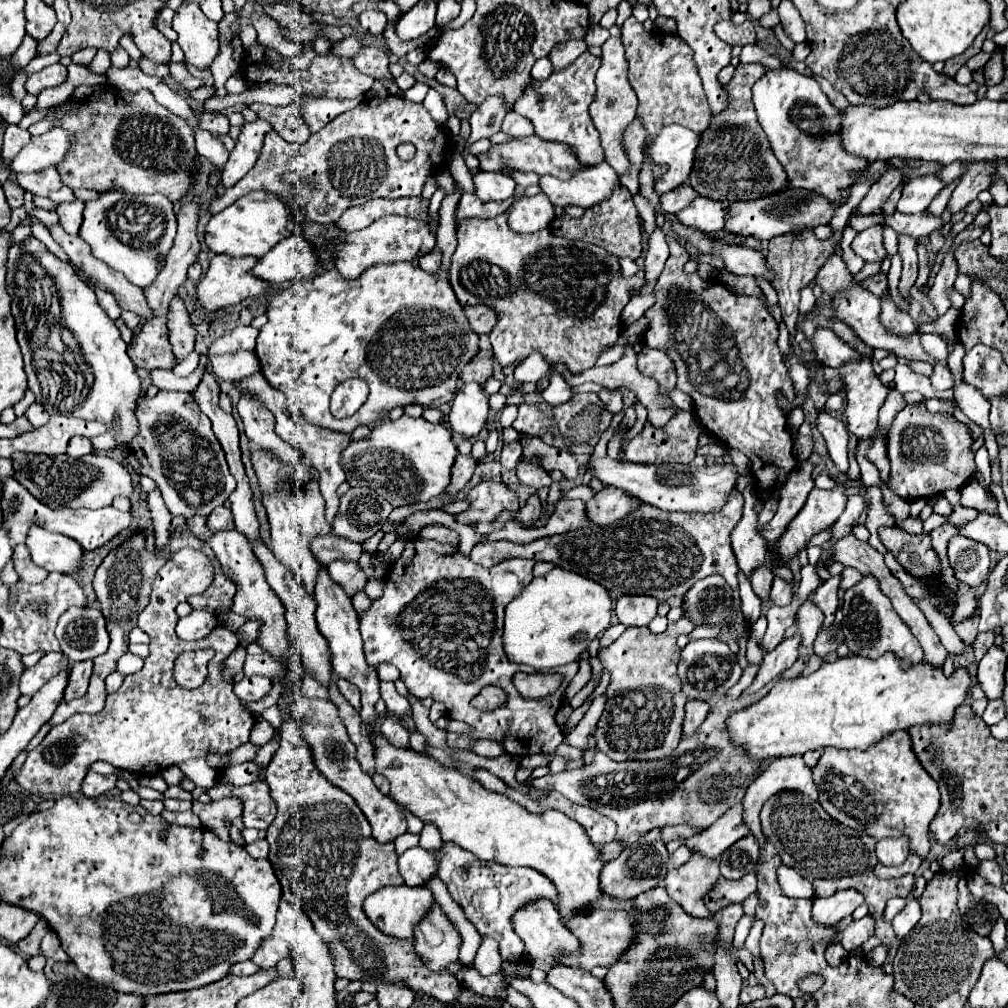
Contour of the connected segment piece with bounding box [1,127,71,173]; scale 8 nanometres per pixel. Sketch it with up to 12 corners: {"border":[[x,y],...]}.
{"border":[[63,127],[31,137],[13,161],[17,173],[45,171],[71,151]]}

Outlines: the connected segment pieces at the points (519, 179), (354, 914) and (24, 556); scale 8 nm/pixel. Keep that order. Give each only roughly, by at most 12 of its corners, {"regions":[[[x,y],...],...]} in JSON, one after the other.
{"regions":[[[519,173],[513,179],[521,187],[539,185],[537,173]],[[299,723],[265,779],[283,899],[331,947],[337,977],[461,995],[363,899],[401,885],[393,843],[319,775]],[[25,545],[15,547],[13,565],[25,583],[41,583],[47,571],[31,561]]]}

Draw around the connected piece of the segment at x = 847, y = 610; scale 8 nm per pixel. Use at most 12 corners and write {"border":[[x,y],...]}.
{"border":[[873,575],[845,591],[851,655],[923,661],[919,641]]}

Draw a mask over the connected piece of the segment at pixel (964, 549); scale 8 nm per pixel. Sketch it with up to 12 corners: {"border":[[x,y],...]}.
{"border":[[963,535],[949,541],[949,563],[961,583],[989,575],[989,549]]}

